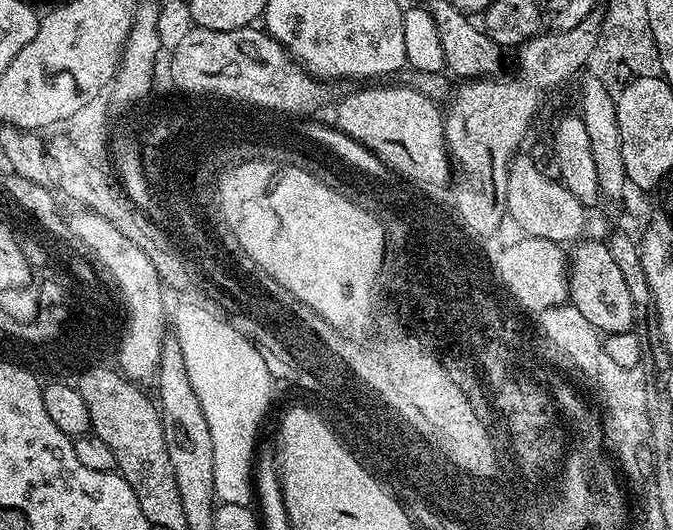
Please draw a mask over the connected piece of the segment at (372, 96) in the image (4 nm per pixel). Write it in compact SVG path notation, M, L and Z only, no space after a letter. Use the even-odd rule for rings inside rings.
M364 88L361 92L352 92L336 108L335 127L340 129L361 147L367 148L383 164L400 168L408 175L416 176L419 180L429 180L440 183L444 180L447 168L445 165L450 160L448 144L444 141L444 121L442 112L437 103L422 94L417 88Z

